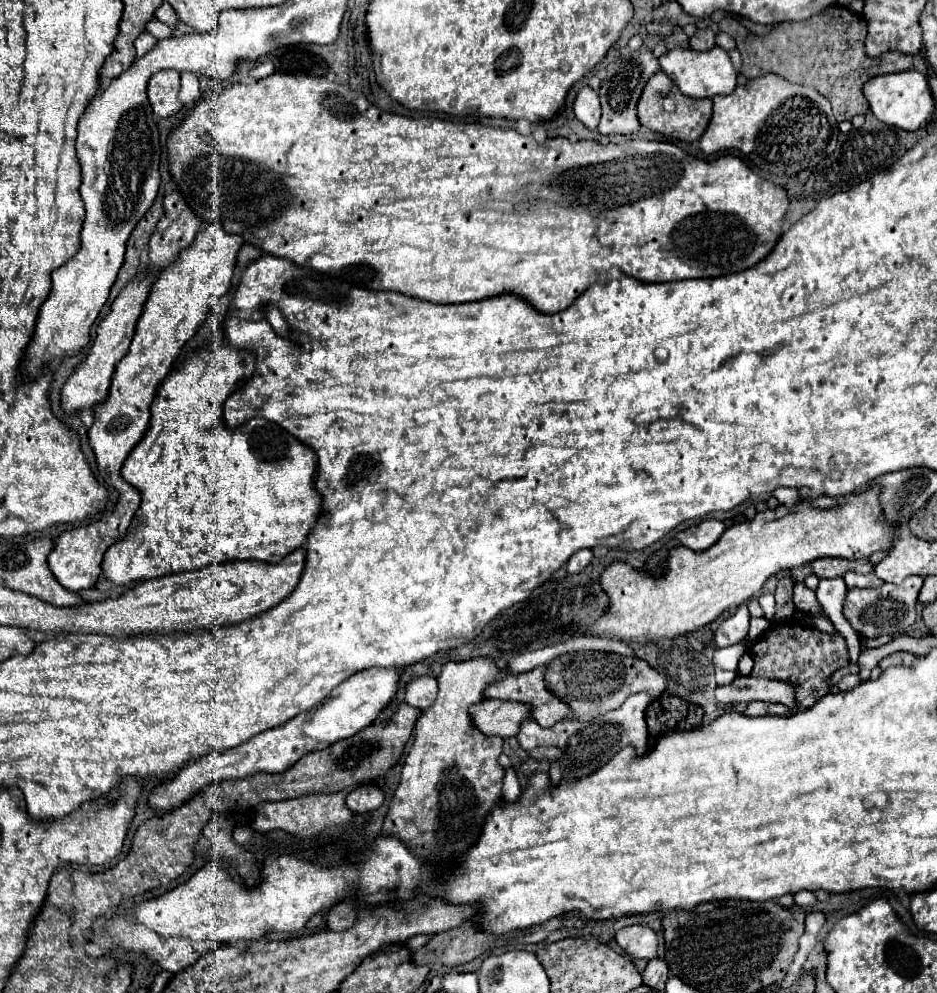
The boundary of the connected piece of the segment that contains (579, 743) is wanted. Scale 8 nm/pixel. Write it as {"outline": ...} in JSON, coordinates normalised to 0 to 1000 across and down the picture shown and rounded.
{"outline":[[[678,698],[678,700],[669,702],[669,706],[661,714],[648,716],[648,718],[631,724],[629,728],[599,726],[599,728],[592,728],[588,734],[582,734],[582,732],[573,730],[571,724],[567,724],[556,730],[552,746],[560,756],[567,756],[571,752],[588,752],[588,750],[597,752],[601,758],[597,764],[601,782],[620,784],[620,782],[626,782],[626,780],[635,778],[637,774],[641,774],[665,752],[676,752],[680,756],[680,762],[688,760],[691,744],[693,744],[691,728],[688,728],[688,712],[693,710],[693,706],[695,706],[693,700]]]}

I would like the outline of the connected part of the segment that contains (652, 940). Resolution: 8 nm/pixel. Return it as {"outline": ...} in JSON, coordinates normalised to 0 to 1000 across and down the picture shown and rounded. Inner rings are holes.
{"outline":[[[665,934],[658,938],[656,948],[676,966],[697,966],[701,962],[701,942],[693,934]]]}

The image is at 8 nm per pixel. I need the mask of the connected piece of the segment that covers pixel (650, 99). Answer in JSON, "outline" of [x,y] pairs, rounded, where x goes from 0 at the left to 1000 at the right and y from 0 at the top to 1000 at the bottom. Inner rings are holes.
{"outline":[[[708,72],[699,74],[691,82],[691,86],[684,94],[684,100],[680,104],[680,116],[682,116],[682,122],[686,128],[693,128],[695,132],[701,132],[701,134],[708,134],[712,138],[727,140],[733,144],[748,140],[748,136],[752,134],[752,130],[759,122],[759,114],[761,114],[759,100],[737,100],[737,98],[729,96],[723,90],[723,86]]]}

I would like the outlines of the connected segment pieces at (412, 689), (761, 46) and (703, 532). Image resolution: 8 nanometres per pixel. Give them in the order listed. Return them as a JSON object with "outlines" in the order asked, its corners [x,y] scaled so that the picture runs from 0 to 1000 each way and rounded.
{"outlines":[[[[447,682],[447,686],[439,686],[439,690],[434,690],[432,694],[432,706],[441,712],[447,714],[456,714],[462,710],[466,702],[466,686],[464,682]]],[[[898,5],[883,7],[878,13],[861,21],[834,23],[823,35],[806,35],[784,19],[772,19],[767,27],[784,39],[793,59],[791,74],[795,78],[806,80],[827,74],[844,84],[866,86],[887,102],[893,122],[904,122],[927,110],[927,104],[921,96],[921,86],[930,78],[974,69],[974,55],[951,51],[942,53],[940,57],[925,57],[925,21],[917,13]]],[[[755,523],[755,525],[748,525],[746,529],[740,529],[727,537],[723,537],[723,545],[740,555],[750,555],[750,553],[759,551],[769,541],[772,535],[774,535],[774,529],[769,525]]]]}

